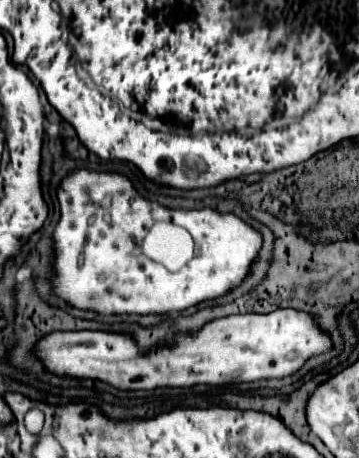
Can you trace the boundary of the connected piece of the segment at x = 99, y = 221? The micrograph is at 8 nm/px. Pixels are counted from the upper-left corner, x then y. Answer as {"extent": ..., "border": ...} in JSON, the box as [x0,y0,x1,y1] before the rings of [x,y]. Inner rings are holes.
{"extent":[50,168,262,316],"border":[[[74,168],[66,174],[56,190],[60,202],[60,220],[54,228],[54,262],[50,286],[52,294],[72,308],[102,314],[102,316],[120,316],[120,314],[136,314],[136,316],[164,316],[170,312],[188,310],[200,302],[216,300],[220,296],[230,294],[238,288],[248,274],[252,272],[254,260],[262,248],[262,234],[238,218],[234,212],[220,212],[216,208],[204,206],[200,210],[184,210],[184,208],[166,208],[158,202],[144,198],[132,184],[132,180],[124,172],[104,172],[104,170],[88,170]],[[160,222],[174,222],[190,232],[194,238],[196,250],[194,258],[186,264],[186,268],[178,272],[166,270],[162,264],[152,262],[148,258],[134,258],[130,250],[142,242],[146,230]]]}

